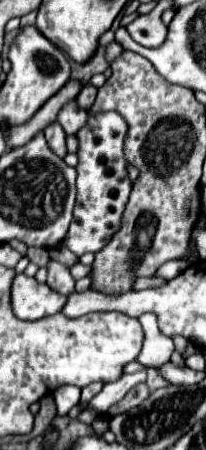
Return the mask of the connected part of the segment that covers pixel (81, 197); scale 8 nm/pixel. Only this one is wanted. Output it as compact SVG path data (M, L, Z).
M119 112L89 114L85 128L77 132L79 140L79 164L77 164L77 202L73 210L73 222L65 236L65 244L77 256L85 252L99 252L121 226L121 216L131 192L131 180L127 176L127 160L123 156L123 138L127 124Z

